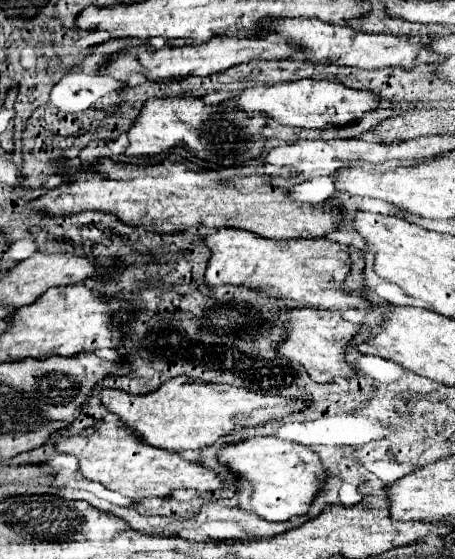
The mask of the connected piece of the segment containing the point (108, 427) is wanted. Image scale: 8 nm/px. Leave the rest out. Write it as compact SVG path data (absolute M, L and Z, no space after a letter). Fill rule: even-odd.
M106 418L92 434L84 436L60 436L56 444L58 452L70 452L80 460L80 472L94 482L100 482L108 490L120 492L126 498L168 498L174 490L192 488L196 492L214 492L224 488L224 480L198 462L188 462L174 452L158 450L146 444L138 434L130 432L118 418Z

